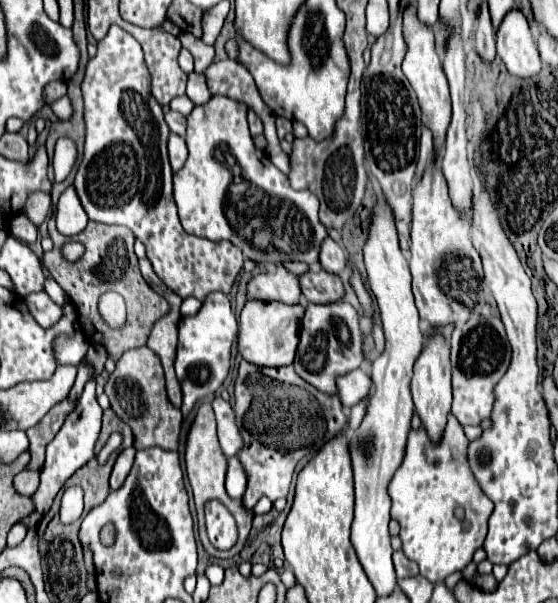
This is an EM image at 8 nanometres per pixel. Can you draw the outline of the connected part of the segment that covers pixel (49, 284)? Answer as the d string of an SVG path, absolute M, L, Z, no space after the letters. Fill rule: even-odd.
M47 278L47 282L45 282L45 292L47 292L49 298L51 298L55 304L59 304L59 306L63 306L63 304L67 302L67 294L63 292L63 288L61 288L53 278Z

